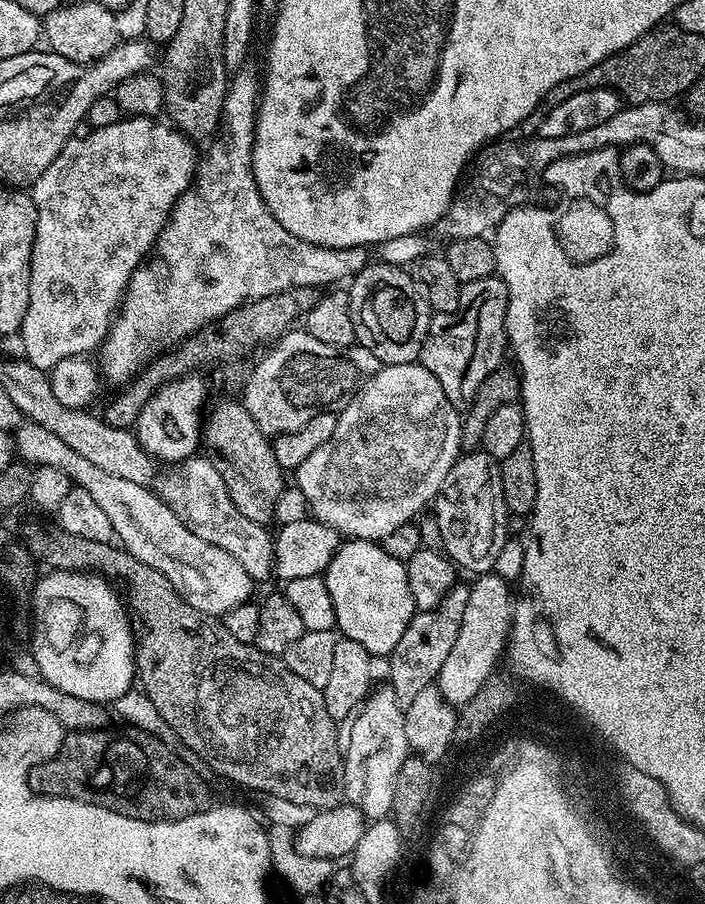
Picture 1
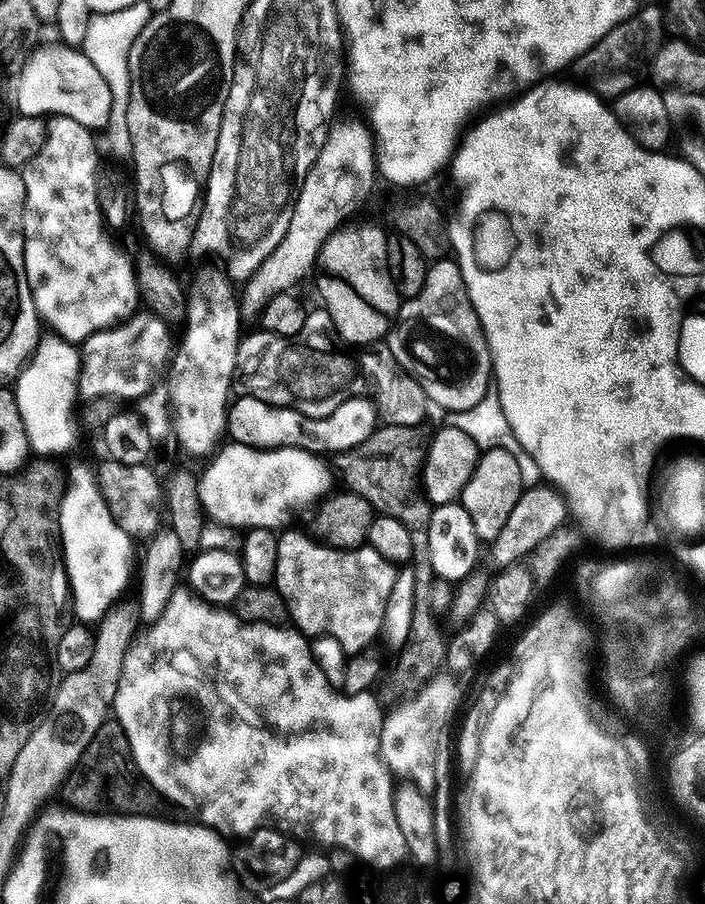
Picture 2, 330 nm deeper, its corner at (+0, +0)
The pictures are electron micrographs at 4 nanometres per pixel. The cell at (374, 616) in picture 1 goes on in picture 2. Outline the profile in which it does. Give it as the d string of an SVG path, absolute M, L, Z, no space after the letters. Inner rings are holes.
M288 531L278 536L274 587L288 607L291 623L309 638L334 638L349 654L365 651L384 627L386 598L390 598L397 565L367 546L337 548Z

